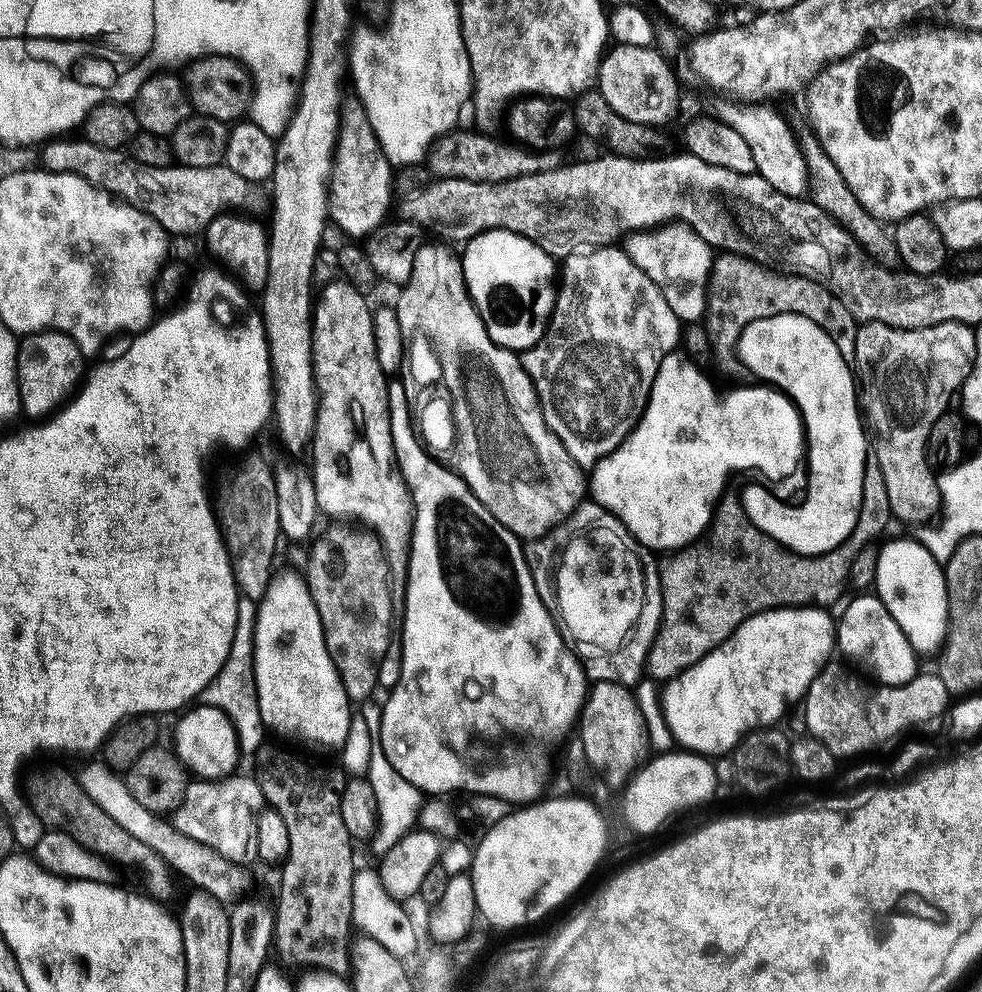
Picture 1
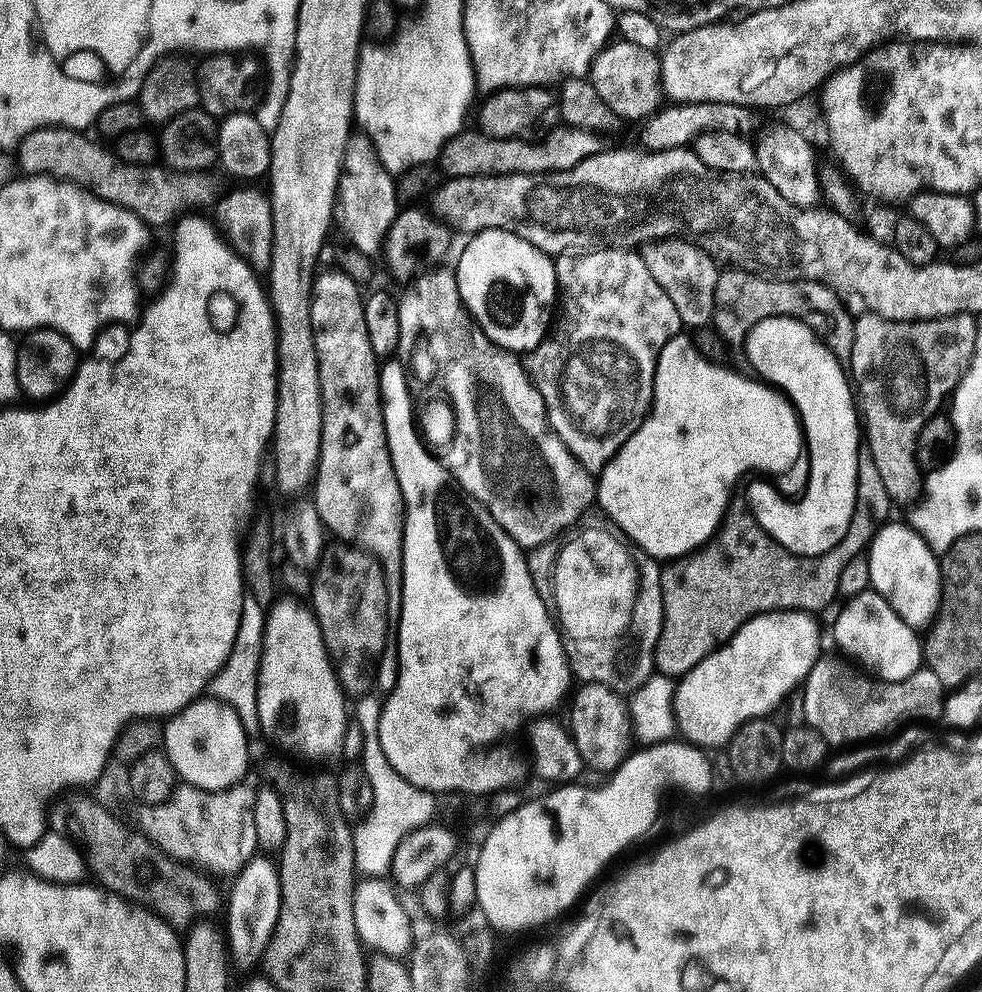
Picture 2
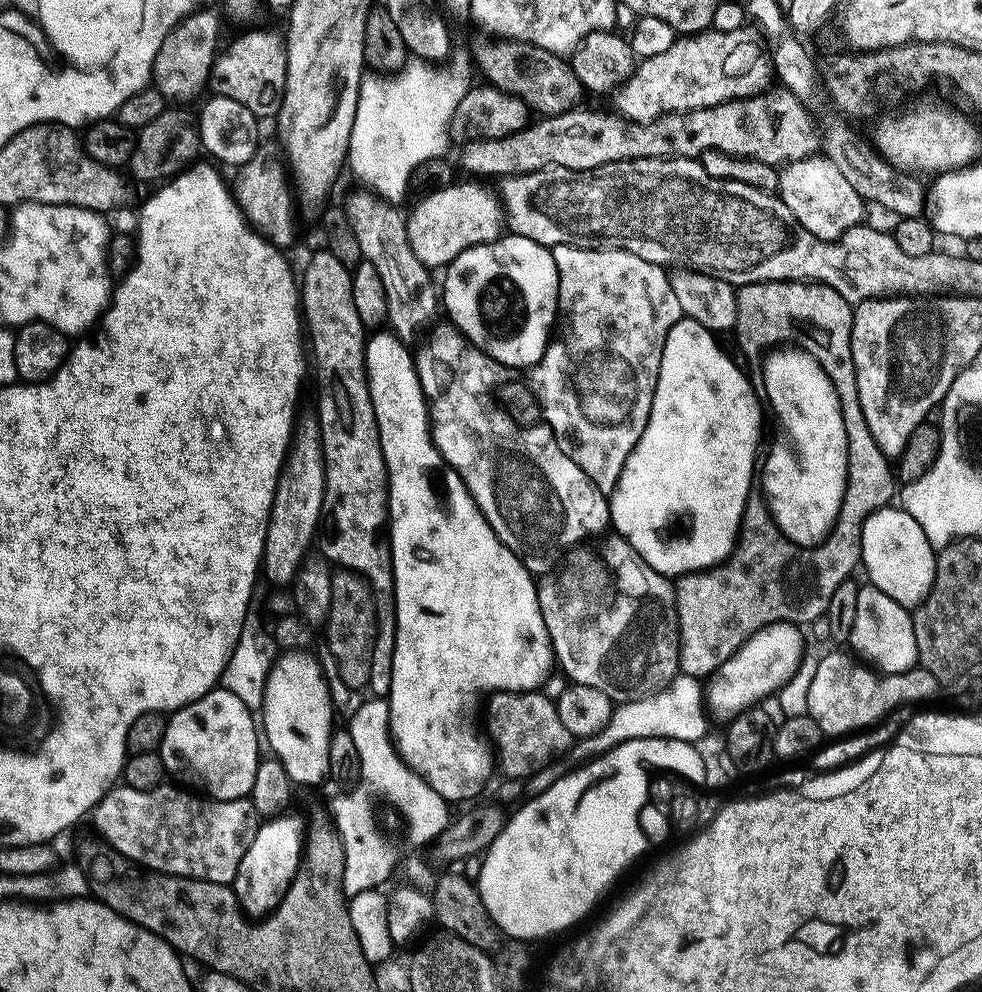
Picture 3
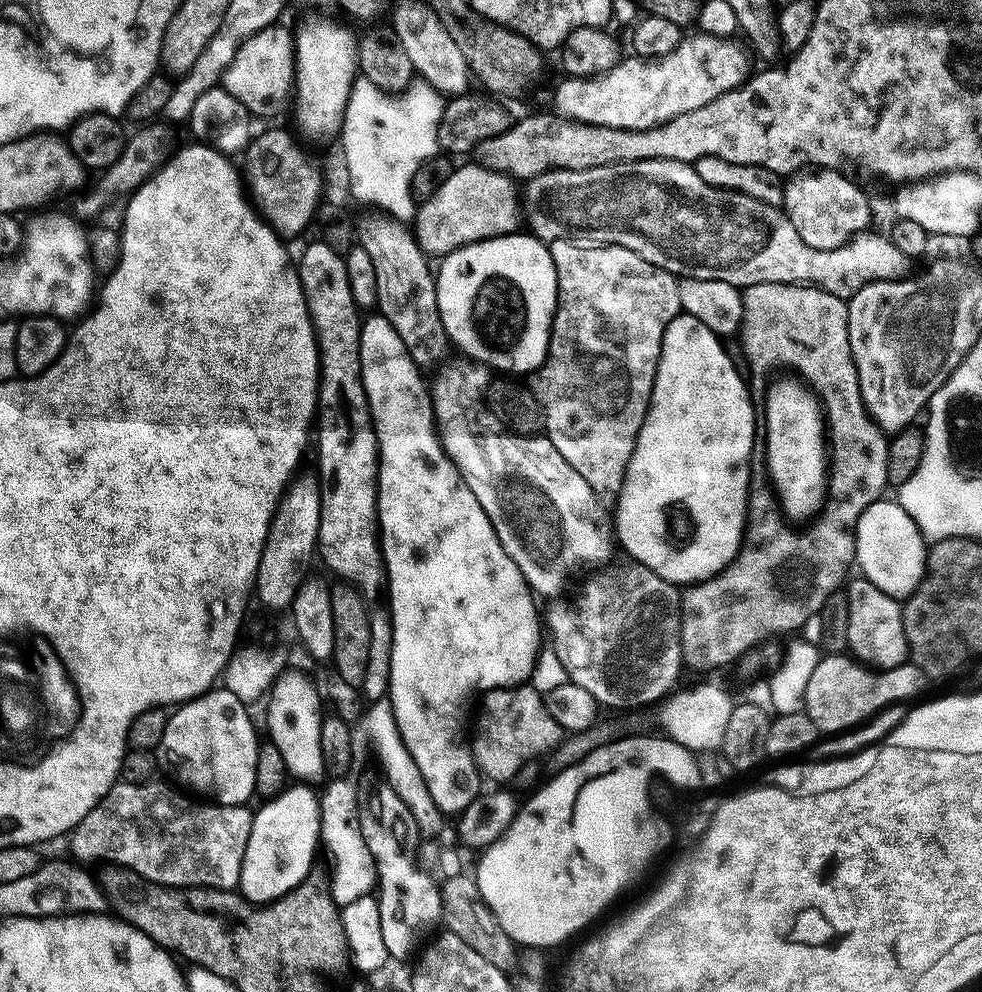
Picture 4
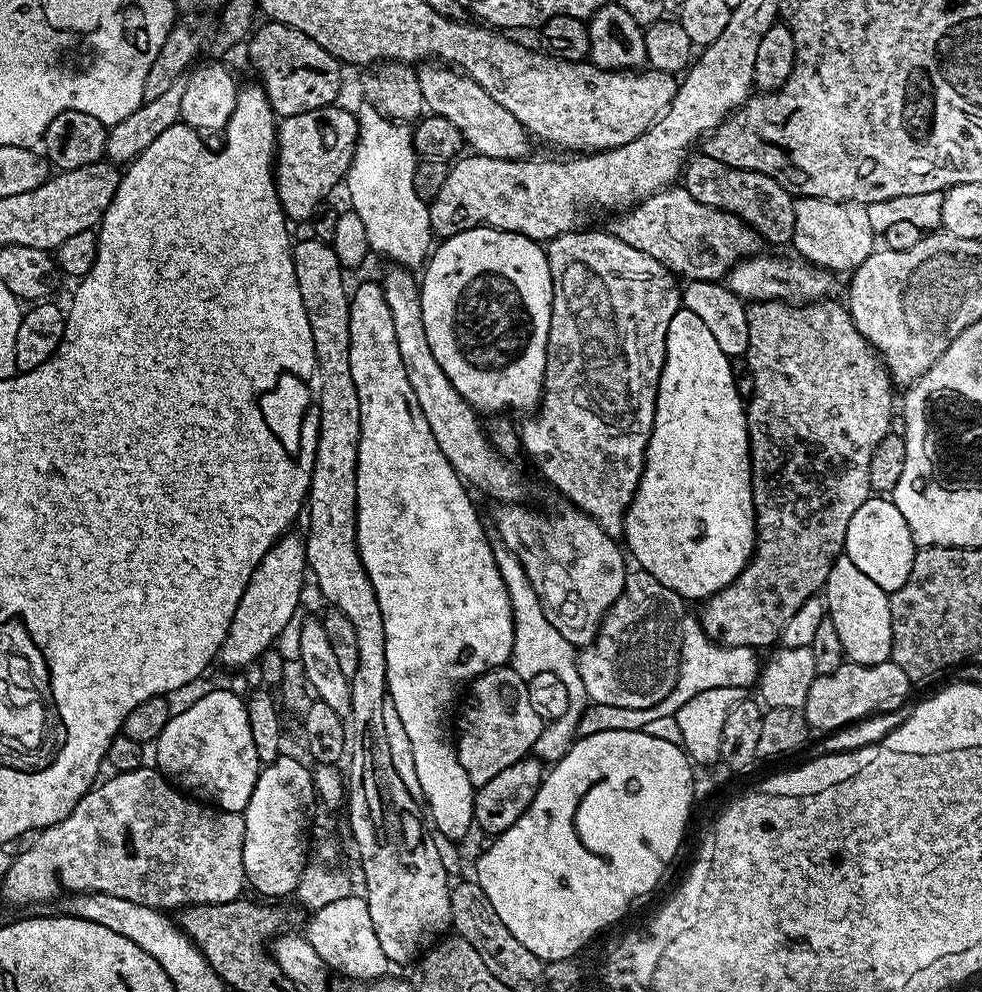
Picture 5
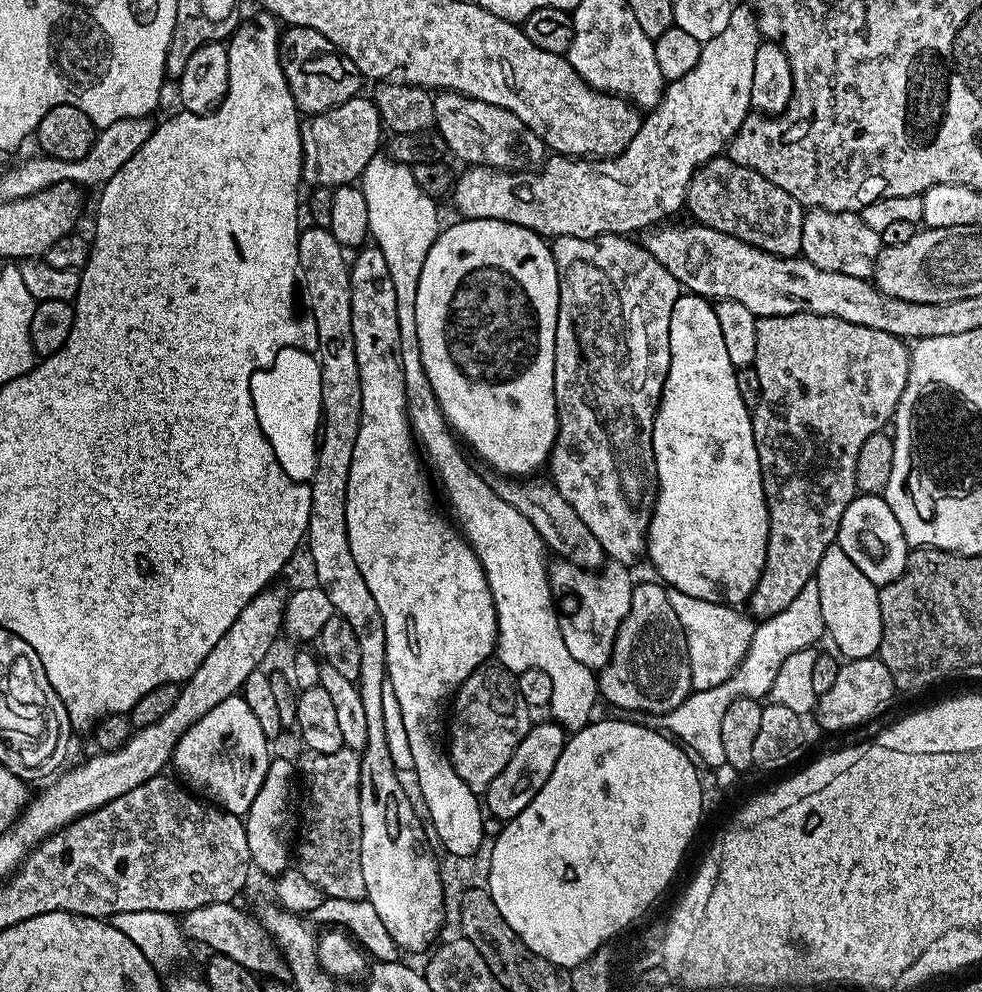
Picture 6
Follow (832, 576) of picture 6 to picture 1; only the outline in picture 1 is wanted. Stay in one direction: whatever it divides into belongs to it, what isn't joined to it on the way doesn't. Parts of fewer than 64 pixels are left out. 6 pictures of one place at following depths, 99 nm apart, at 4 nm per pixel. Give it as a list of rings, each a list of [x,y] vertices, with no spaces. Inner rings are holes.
[[[875,594],[856,596],[845,606],[836,624],[836,642],[839,651],[857,660],[862,667],[869,668],[880,684],[905,684],[918,675],[918,653],[912,648],[902,626],[894,622],[890,610],[886,610],[886,606]]]

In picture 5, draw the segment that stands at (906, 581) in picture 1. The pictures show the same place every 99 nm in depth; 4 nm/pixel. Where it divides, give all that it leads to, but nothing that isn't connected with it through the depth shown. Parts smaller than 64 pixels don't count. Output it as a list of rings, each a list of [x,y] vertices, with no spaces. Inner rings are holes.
[[[873,494],[866,502],[862,502],[862,506],[858,506],[858,510],[854,510],[854,518],[850,518],[843,555],[848,556],[850,562],[854,562],[854,566],[858,566],[862,574],[866,574],[866,578],[878,582],[878,586],[882,586],[884,592],[891,594],[900,589],[902,582],[906,582],[910,574],[910,566],[916,557],[917,547],[916,541],[910,534],[910,526],[906,526],[906,518],[902,518],[902,510],[898,510],[898,506],[891,498]]]

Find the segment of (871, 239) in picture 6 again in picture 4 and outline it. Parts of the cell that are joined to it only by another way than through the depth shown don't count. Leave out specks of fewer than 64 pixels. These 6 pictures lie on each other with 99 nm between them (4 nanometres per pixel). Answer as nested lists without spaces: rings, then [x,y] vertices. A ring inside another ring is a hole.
[[[808,170],[803,174],[791,177],[792,181],[784,184],[784,213],[794,222],[794,230],[798,230],[798,238],[806,242],[806,246],[814,246],[818,250],[830,250],[848,243],[853,236],[859,236],[869,227],[872,220],[872,205],[869,197],[852,180],[839,176],[836,170]]]

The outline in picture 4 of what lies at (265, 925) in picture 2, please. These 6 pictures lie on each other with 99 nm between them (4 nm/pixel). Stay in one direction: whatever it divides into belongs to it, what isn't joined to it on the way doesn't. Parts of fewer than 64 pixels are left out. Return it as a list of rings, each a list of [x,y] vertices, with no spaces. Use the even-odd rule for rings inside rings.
[[[292,782],[269,797],[253,813],[250,839],[239,871],[239,893],[257,906],[272,903],[310,875],[321,828],[320,802],[309,783]]]

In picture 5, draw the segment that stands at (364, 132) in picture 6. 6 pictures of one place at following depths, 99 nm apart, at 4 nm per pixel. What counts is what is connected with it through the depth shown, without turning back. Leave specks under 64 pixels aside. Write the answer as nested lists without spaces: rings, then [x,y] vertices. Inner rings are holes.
[[[340,107],[315,108],[286,116],[276,125],[276,193],[289,221],[311,221],[336,183],[347,177],[360,137],[360,121],[355,111],[347,112]]]

